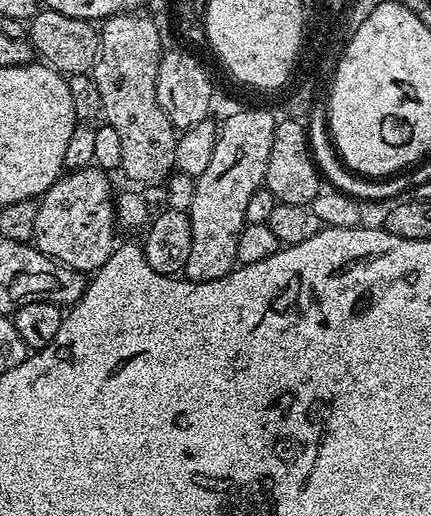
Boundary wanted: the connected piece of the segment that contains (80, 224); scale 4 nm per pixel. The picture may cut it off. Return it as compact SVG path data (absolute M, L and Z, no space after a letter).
M89 164L80 170L68 170L39 199L38 220L34 220L32 242L53 262L71 270L95 272L110 260L117 245L114 189L105 171Z

